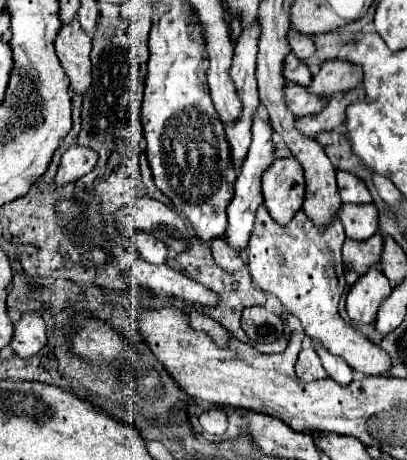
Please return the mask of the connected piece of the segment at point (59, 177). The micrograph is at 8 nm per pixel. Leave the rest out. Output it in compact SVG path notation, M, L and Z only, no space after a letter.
M72 145L60 159L54 185L64 187L68 183L78 181L80 177L84 177L94 169L96 161L98 161L98 155L94 155L94 151L82 145Z

